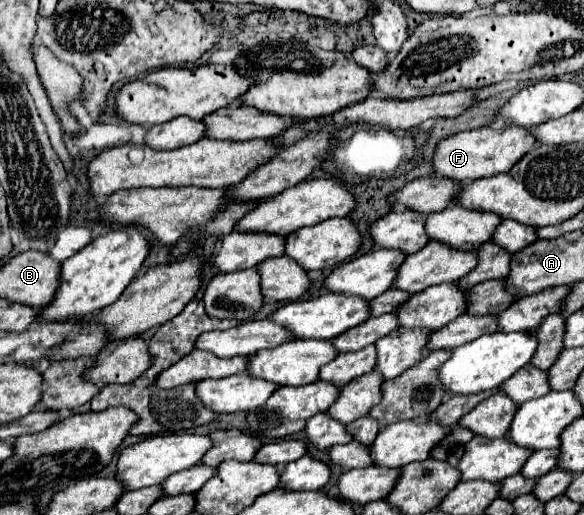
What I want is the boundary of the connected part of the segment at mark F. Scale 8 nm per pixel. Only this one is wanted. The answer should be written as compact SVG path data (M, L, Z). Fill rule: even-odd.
M479 127L471 131L463 131L457 135L449 135L441 139L435 147L435 155L431 161L431 169L437 177L445 177L457 183L467 183L481 177L491 177L503 171L509 171L531 147L535 145L535 139L531 133L523 127Z

